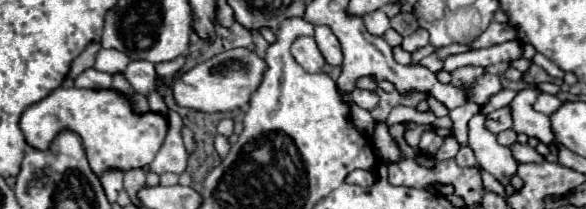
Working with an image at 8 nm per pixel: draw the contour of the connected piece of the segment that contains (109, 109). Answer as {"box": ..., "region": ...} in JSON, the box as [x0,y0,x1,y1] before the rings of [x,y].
{"box":[20,88,168,176],"region":[[[56,88],[40,102],[28,106],[20,116],[20,130],[24,132],[26,142],[38,150],[46,150],[54,136],[66,128],[82,138],[90,168],[102,176],[102,172],[110,168],[130,170],[150,164],[166,138],[168,122],[154,112],[136,114],[128,100],[114,90],[80,88]]]}

